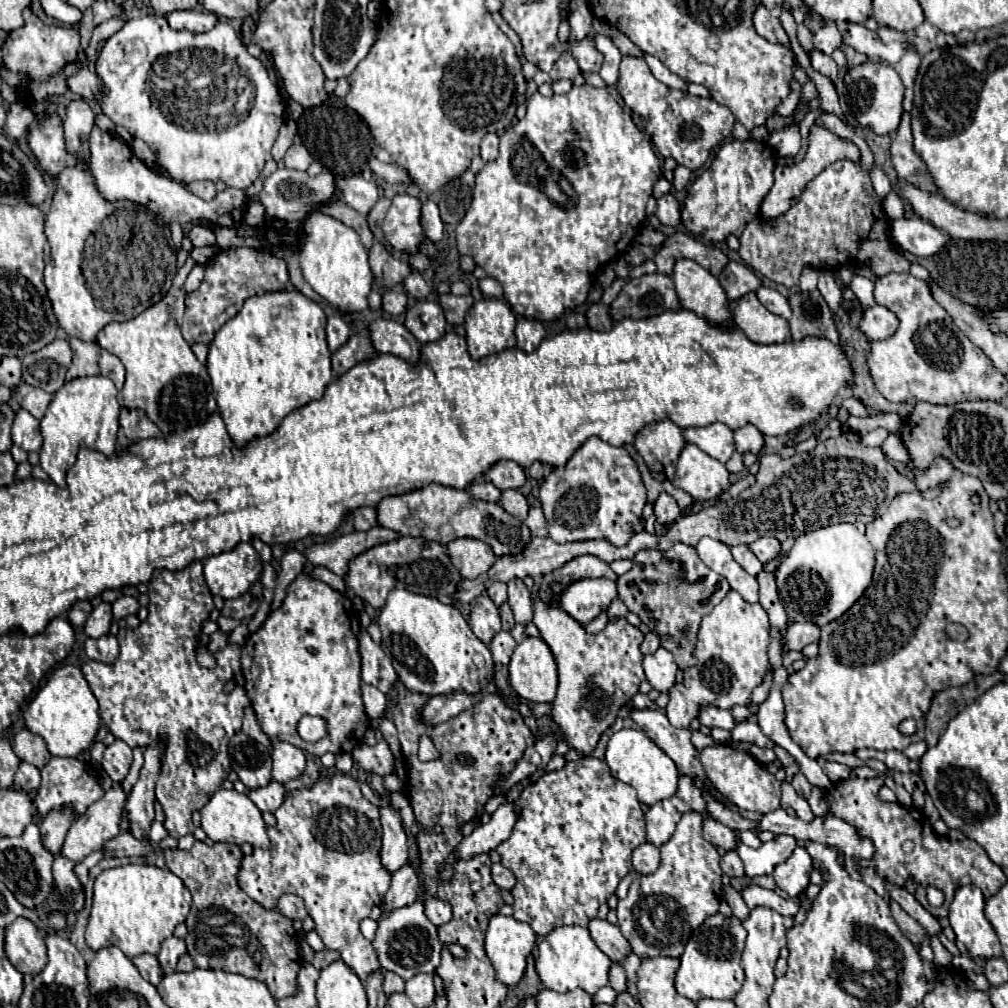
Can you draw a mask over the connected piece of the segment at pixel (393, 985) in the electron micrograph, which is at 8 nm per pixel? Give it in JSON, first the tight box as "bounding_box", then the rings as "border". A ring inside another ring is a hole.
{"bounding_box":[383,973,405,995],"border":[[[385,973],[383,975],[383,991],[385,991],[385,995],[403,993],[405,991],[405,981],[395,973]]]}

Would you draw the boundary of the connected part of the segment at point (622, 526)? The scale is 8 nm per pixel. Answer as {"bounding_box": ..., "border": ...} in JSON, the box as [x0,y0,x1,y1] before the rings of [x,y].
{"bounding_box":[539,437,647,547],"border":[[[591,437],[575,451],[575,455],[563,465],[555,467],[539,489],[539,501],[543,515],[547,519],[549,537],[555,543],[571,543],[571,541],[585,541],[585,539],[601,539],[607,537],[613,545],[621,547],[625,545],[631,535],[641,525],[641,511],[647,503],[647,491],[641,481],[641,475],[637,471],[635,461],[629,457],[629,453],[623,447],[613,447],[599,437]]]}

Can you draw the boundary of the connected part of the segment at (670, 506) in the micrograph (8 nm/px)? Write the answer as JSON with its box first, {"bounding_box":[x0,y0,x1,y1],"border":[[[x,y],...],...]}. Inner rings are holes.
{"bounding_box":[653,493,681,525],"border":[[[661,493],[661,495],[657,497],[657,501],[655,501],[653,507],[655,507],[657,521],[659,521],[661,525],[669,525],[669,523],[673,523],[673,521],[681,515],[681,509],[679,509],[677,501],[675,501],[671,495],[667,495],[667,493]]]}

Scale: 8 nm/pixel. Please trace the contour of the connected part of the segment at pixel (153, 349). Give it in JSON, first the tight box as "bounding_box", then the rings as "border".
{"bounding_box":[97,253,217,435],"border":[[[189,253],[185,267],[181,267],[173,279],[171,291],[159,303],[151,305],[131,321],[105,325],[97,335],[99,347],[119,357],[127,371],[125,385],[119,391],[119,405],[145,411],[165,435],[201,425],[217,411],[209,373],[205,365],[197,361],[189,343],[179,331],[179,319],[183,318],[185,312],[187,295],[183,281],[193,265],[195,261]]]}

